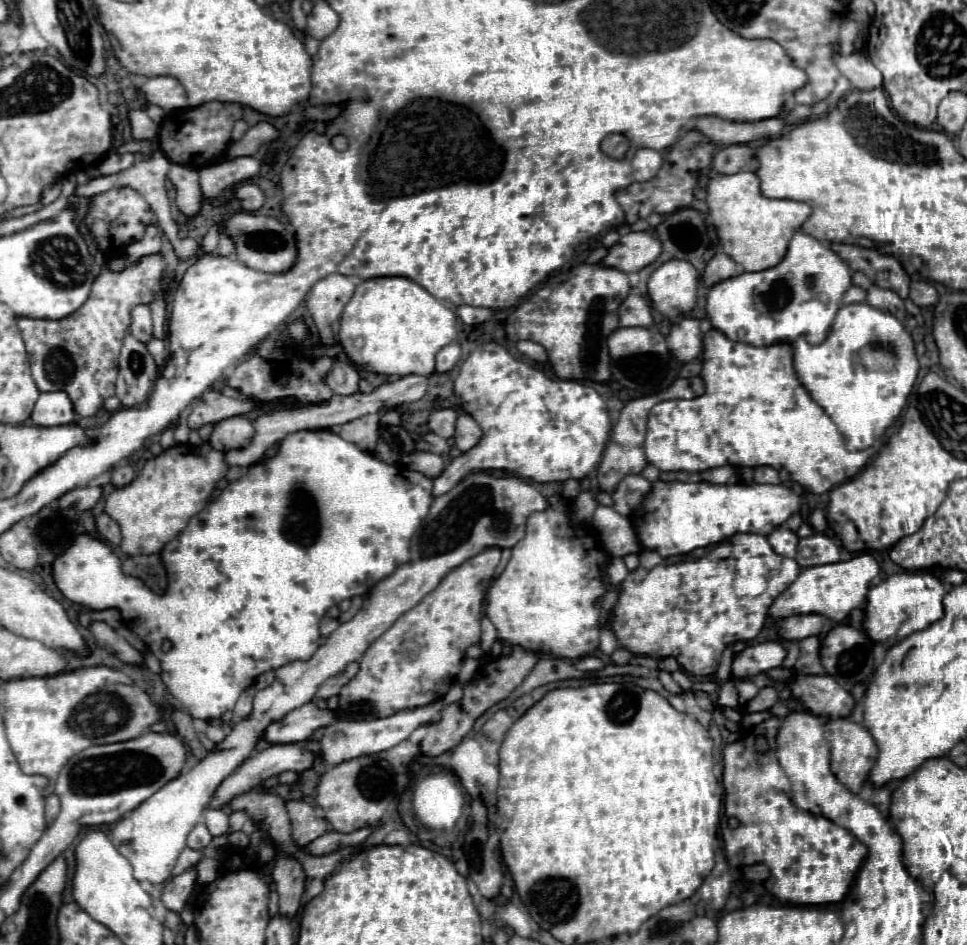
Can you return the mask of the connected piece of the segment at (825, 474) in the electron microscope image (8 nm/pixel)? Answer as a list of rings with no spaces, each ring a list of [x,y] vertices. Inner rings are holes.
[[[709,330],[703,336],[703,370],[701,378],[705,382],[705,394],[693,400],[665,400],[651,408],[645,436],[645,454],[651,464],[665,472],[703,472],[707,468],[717,468],[723,464],[733,466],[773,466],[785,468],[791,480],[801,484],[813,494],[823,494],[833,486],[857,476],[867,460],[875,454],[875,446],[851,454],[845,448],[843,436],[839,434],[833,420],[817,406],[807,390],[797,380],[793,370],[791,344],[773,344],[765,348],[755,348],[741,342],[731,342],[723,332]]]

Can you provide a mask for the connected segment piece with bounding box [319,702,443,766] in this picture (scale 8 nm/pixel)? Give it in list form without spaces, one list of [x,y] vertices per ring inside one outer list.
[[[431,702],[427,706],[419,706],[419,708],[409,708],[409,710],[401,710],[393,716],[387,718],[373,718],[373,720],[337,720],[331,726],[325,728],[325,734],[321,738],[321,758],[325,760],[325,764],[329,766],[337,766],[339,762],[363,756],[363,754],[377,754],[383,750],[389,750],[393,746],[397,746],[399,742],[407,740],[411,736],[413,730],[417,730],[423,724],[429,724],[433,720],[435,714],[439,714],[441,710],[441,702]]]

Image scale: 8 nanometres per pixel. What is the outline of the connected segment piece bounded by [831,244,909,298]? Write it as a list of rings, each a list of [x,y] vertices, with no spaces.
[[[833,244],[831,248],[849,264],[853,272],[863,272],[875,286],[893,290],[901,298],[907,298],[909,276],[893,256],[885,256],[877,250],[847,244]]]

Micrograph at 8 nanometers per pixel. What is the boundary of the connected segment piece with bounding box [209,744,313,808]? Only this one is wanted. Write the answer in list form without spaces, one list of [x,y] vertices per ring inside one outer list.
[[[271,744],[271,746],[263,748],[263,750],[259,750],[257,754],[253,754],[251,758],[247,758],[231,776],[227,776],[227,778],[219,784],[219,788],[217,788],[215,794],[213,794],[213,800],[211,800],[209,808],[223,808],[223,806],[225,806],[227,802],[231,802],[233,798],[251,792],[251,788],[257,788],[263,780],[267,780],[267,778],[271,778],[271,776],[277,776],[277,774],[281,774],[281,772],[285,772],[285,770],[303,772],[303,770],[311,768],[311,764],[313,764],[313,754],[311,754],[309,750],[297,746],[297,744]]]

